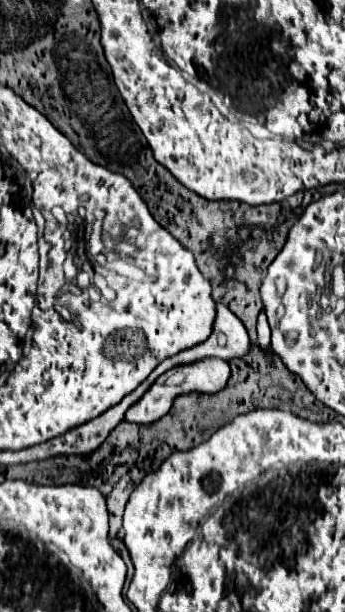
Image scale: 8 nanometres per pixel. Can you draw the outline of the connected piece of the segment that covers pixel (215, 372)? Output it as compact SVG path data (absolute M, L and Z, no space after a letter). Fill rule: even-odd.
M209 357L209 359L201 359L201 361L195 361L191 365L183 365L183 367L175 367L167 373L163 373L153 385L151 389L135 403L129 407L127 411L127 421L131 423L155 423L157 419L165 417L175 401L175 397L183 395L183 393L207 393L207 395L213 395L217 393L219 389L223 389L223 385L227 385L229 381L229 375L231 375L231 369L229 369L229 363L225 363L223 359L215 359L215 357Z

